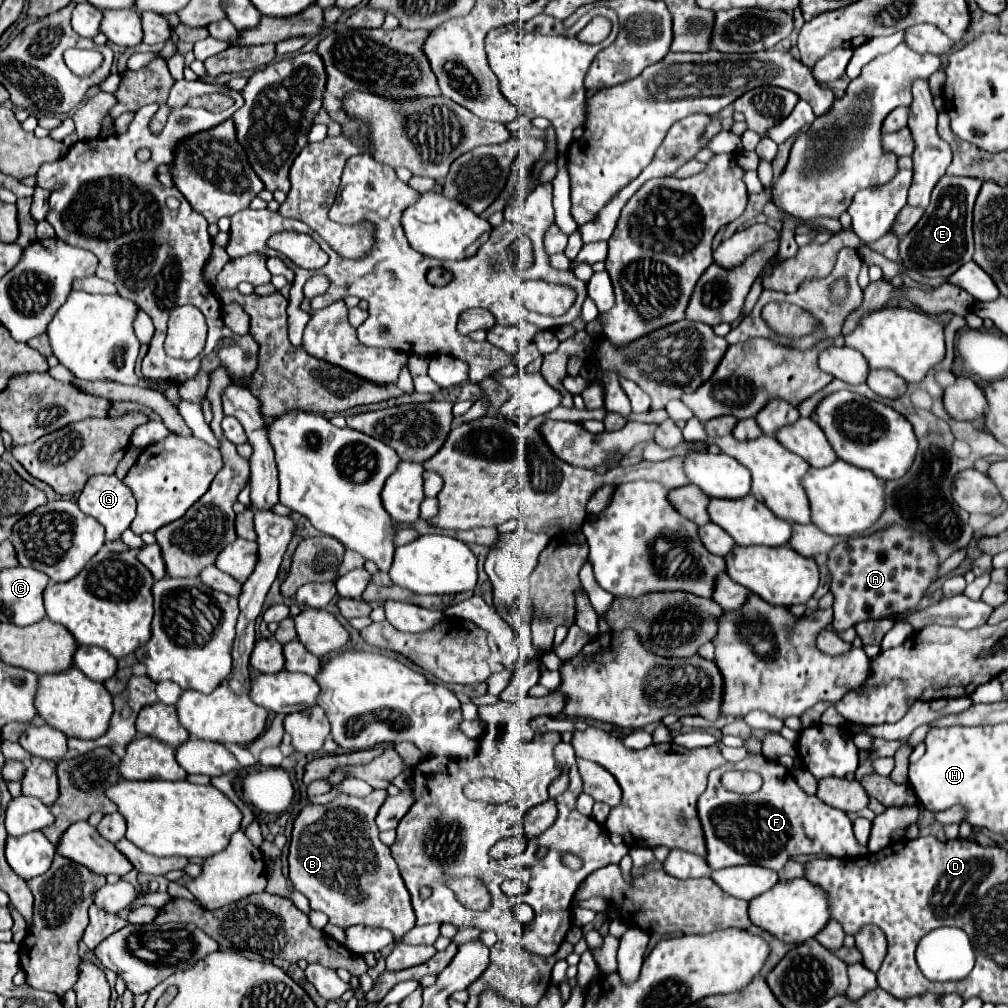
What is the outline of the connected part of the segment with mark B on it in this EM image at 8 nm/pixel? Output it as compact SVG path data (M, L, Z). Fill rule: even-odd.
M373 790L369 796L363 798L351 794L337 794L325 806L305 806L293 820L287 862L289 862L289 880L301 894L307 896L309 906L313 910L321 910L329 916L331 924L341 928L353 924L385 928L395 936L395 944L399 944L401 938L415 926L415 914L399 868L389 852L389 846L385 846L379 840L379 830L375 826L375 816L385 798L387 798L385 790Z

